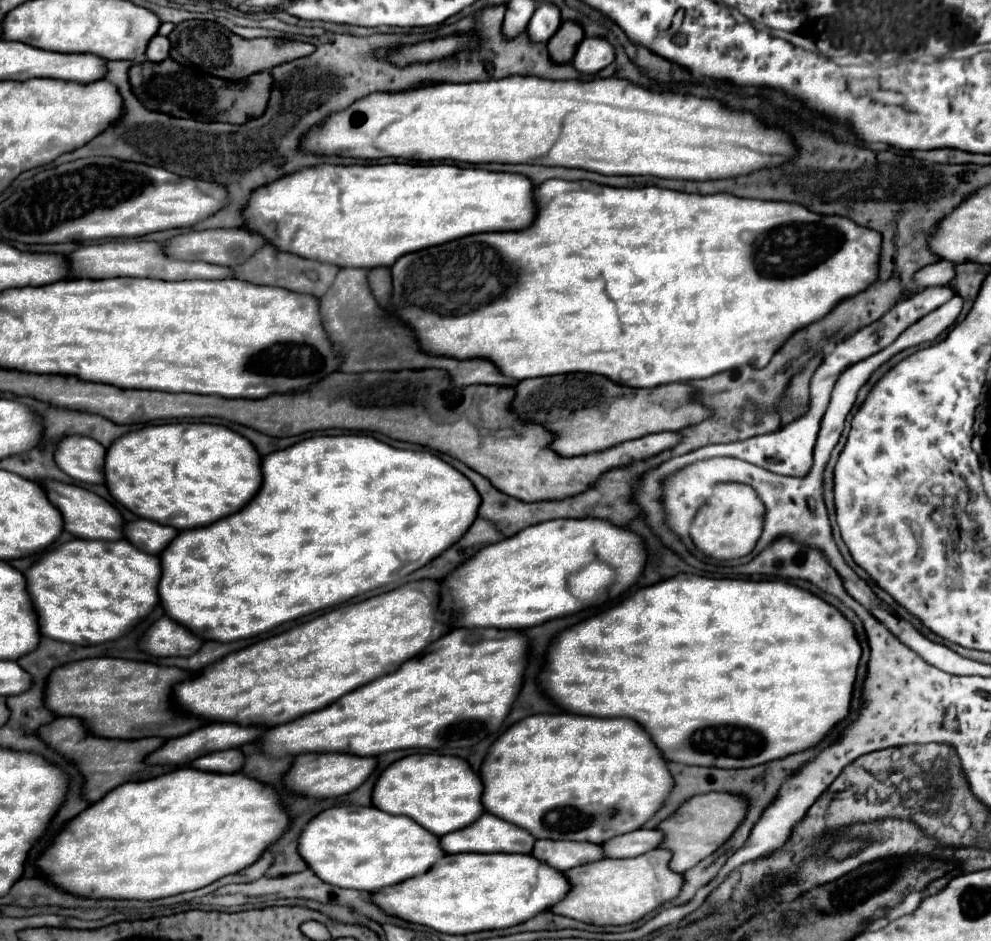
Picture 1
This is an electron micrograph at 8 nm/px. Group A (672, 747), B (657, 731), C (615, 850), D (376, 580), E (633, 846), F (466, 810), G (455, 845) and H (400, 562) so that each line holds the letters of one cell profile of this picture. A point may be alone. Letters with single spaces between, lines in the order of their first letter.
A B
C E
D H
F
G

